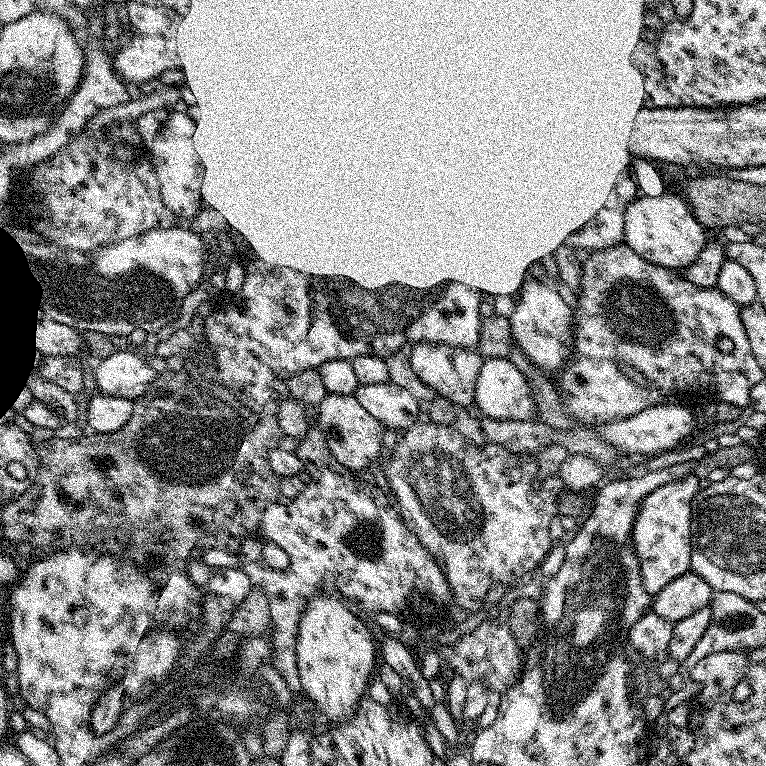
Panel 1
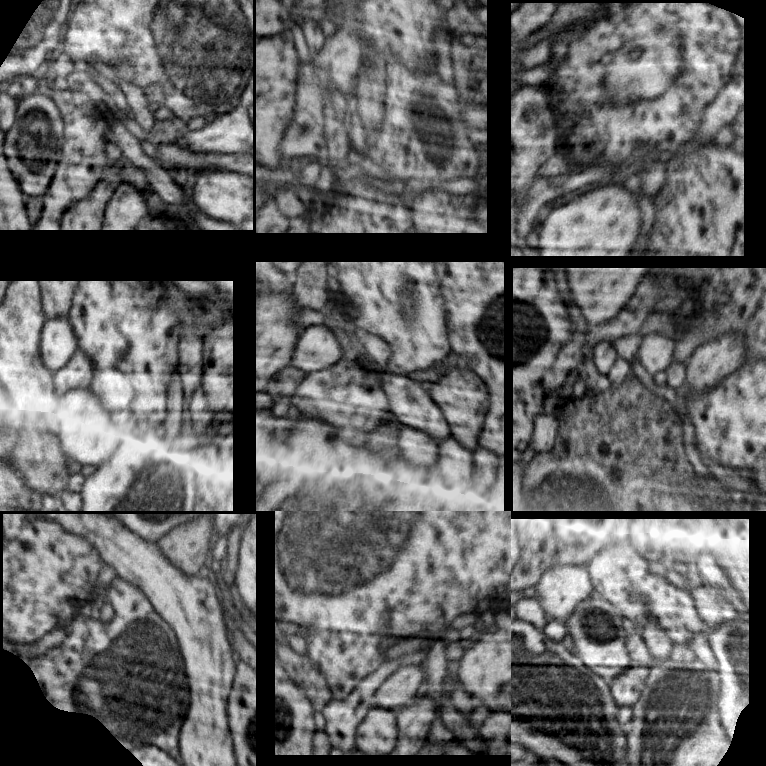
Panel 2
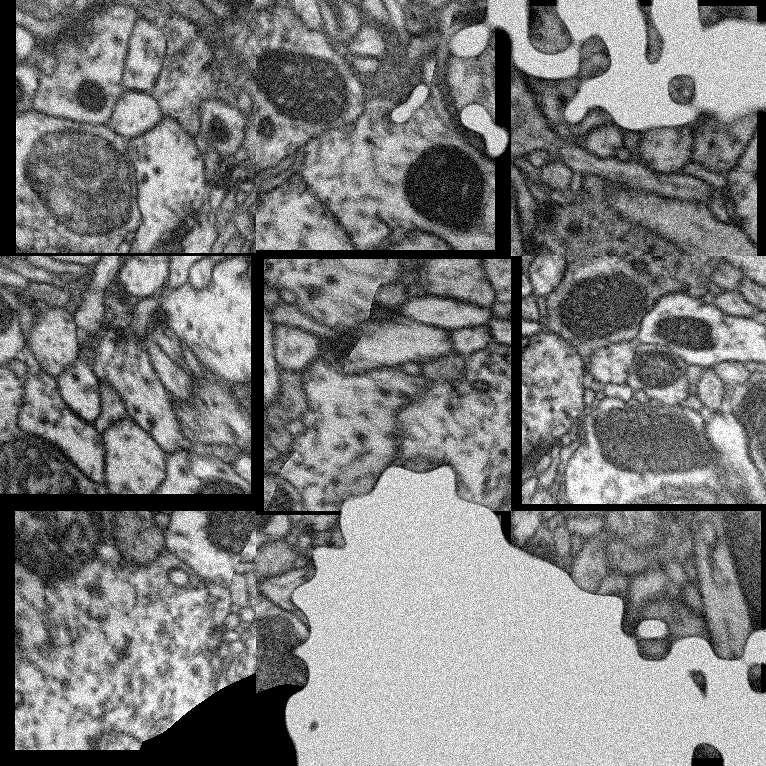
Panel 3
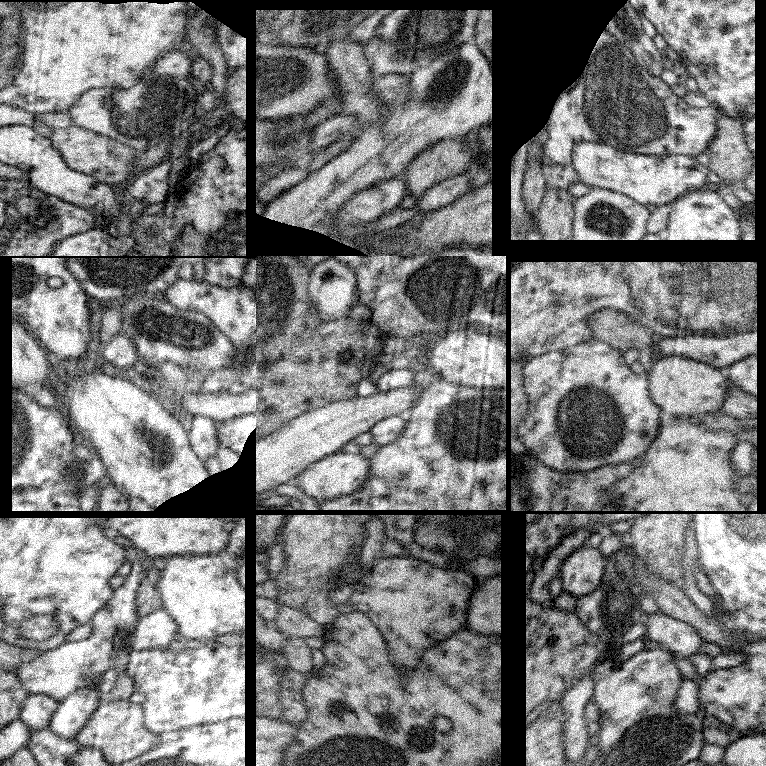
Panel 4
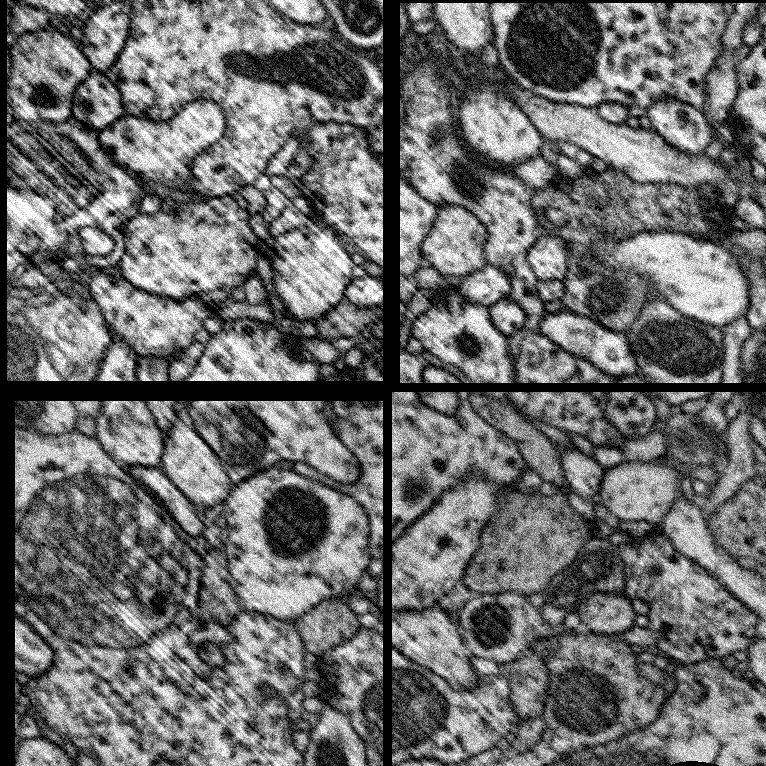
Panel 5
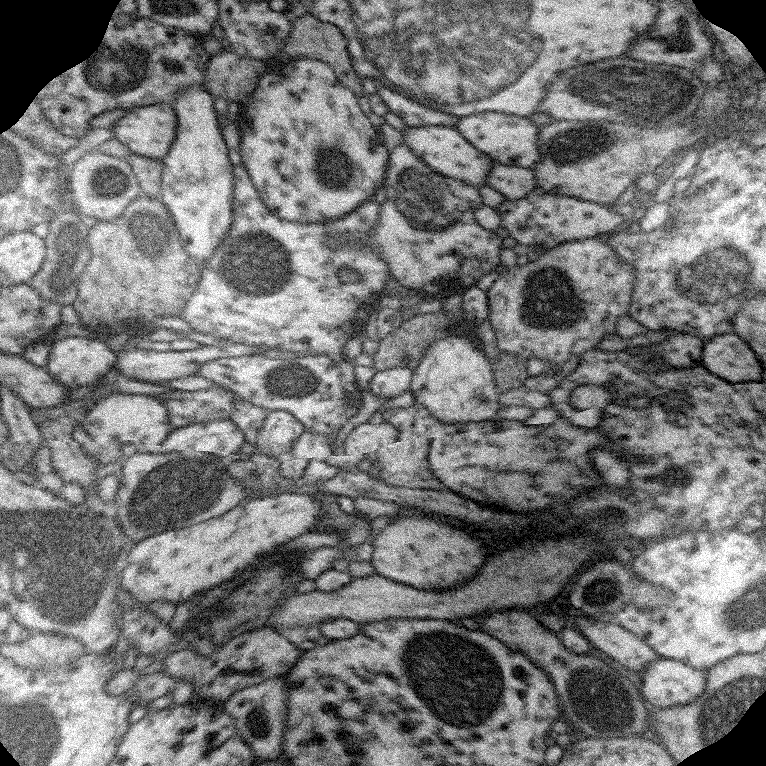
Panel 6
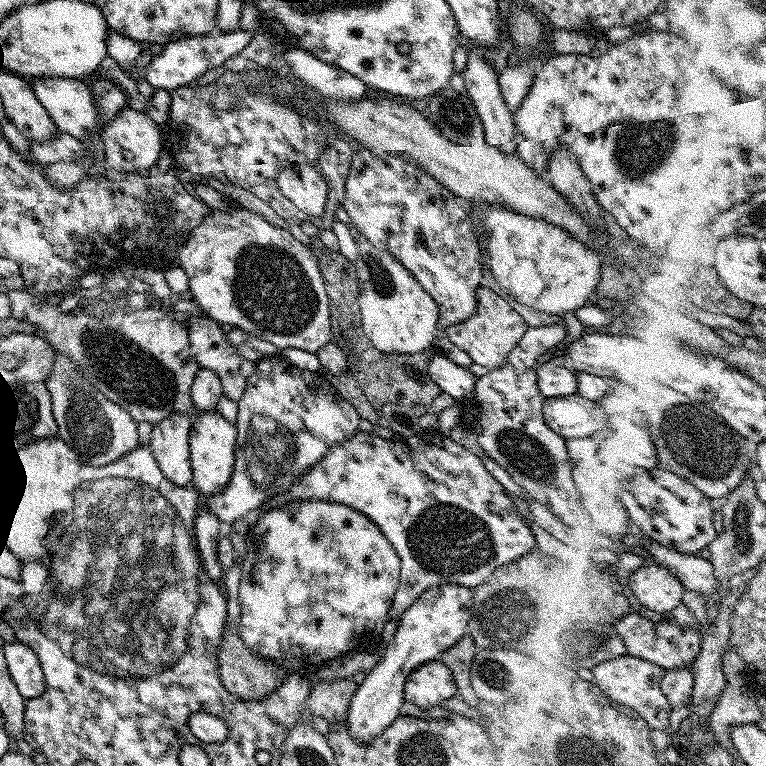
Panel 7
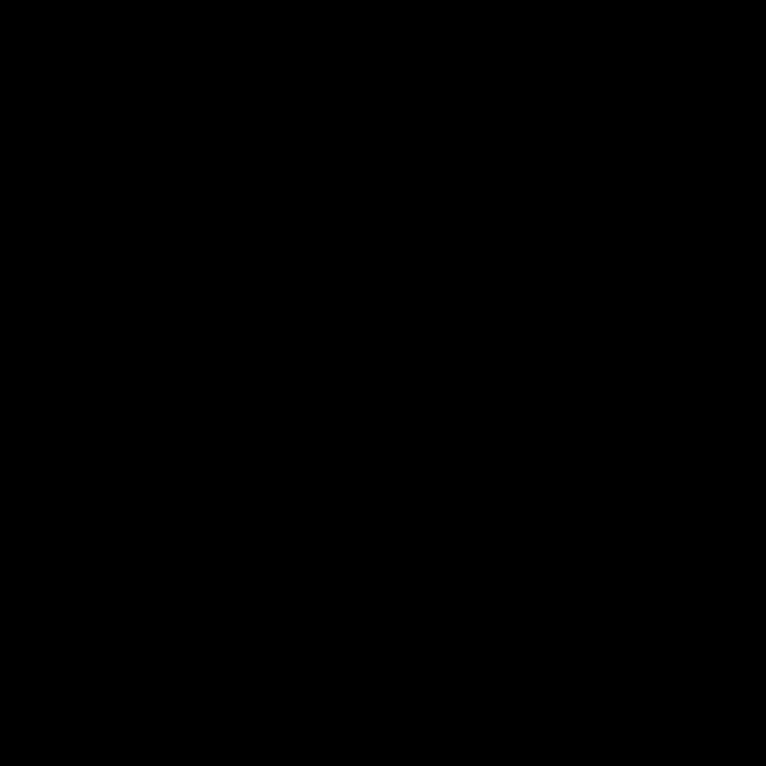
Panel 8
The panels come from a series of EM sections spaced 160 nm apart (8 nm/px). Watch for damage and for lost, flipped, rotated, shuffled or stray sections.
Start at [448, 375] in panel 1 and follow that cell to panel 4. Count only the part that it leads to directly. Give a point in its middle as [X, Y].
[72, 665]

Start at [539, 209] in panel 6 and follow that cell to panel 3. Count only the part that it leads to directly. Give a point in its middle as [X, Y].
[223, 327]

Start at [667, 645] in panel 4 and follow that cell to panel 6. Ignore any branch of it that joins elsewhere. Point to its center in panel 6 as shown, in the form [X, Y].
[156, 367]

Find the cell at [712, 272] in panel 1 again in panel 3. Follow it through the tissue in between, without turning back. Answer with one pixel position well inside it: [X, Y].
[113, 408]

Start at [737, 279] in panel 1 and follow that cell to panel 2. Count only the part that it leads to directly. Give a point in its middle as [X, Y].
[58, 344]

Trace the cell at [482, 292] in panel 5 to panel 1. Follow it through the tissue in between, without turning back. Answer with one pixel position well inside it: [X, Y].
[390, 404]

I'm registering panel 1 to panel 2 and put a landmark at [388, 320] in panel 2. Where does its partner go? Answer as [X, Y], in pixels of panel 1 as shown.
[456, 474]

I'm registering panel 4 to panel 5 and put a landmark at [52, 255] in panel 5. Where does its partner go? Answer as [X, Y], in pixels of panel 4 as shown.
[174, 197]

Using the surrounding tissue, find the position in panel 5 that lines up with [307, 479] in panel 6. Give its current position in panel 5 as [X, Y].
[553, 267]

